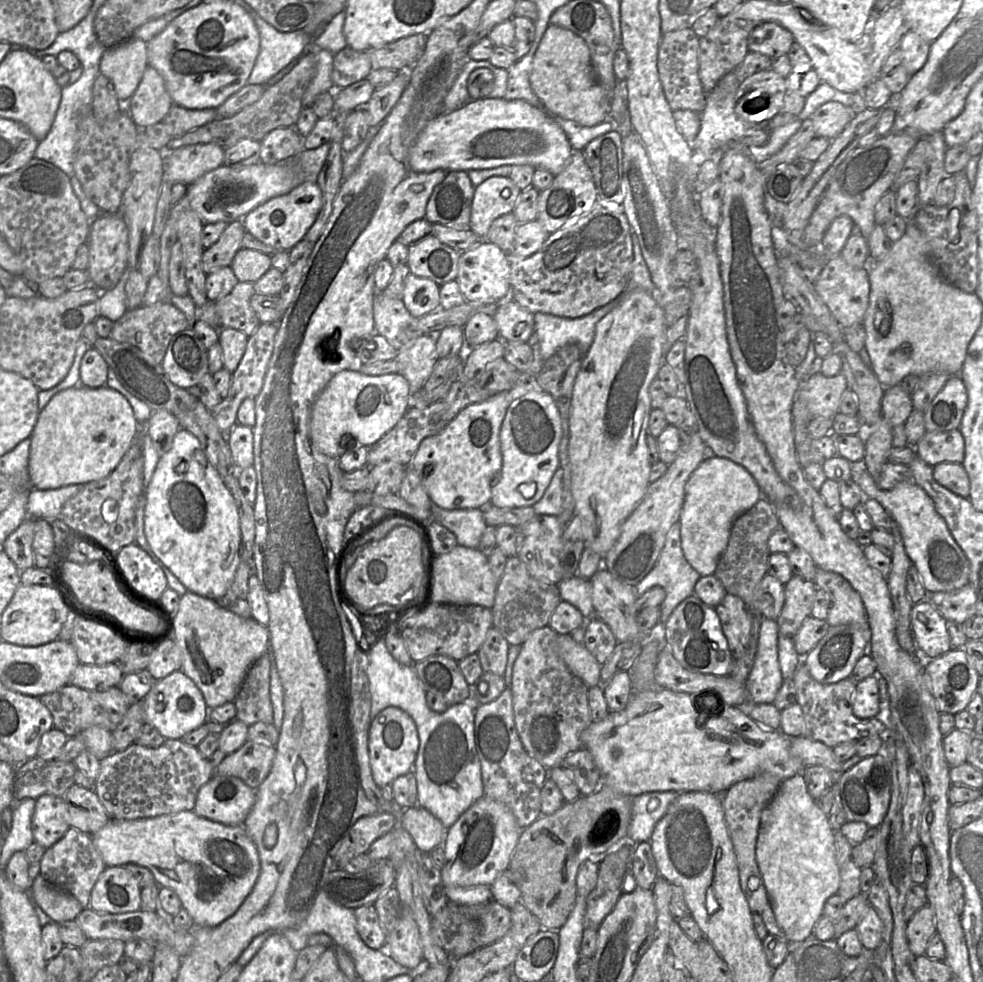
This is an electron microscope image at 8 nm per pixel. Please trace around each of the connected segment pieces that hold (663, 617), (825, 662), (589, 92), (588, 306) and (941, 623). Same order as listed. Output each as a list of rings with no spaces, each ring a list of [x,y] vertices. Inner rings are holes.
[[[674,523],[666,535],[665,544],[653,569],[634,587],[636,594],[641,597],[648,590],[659,586],[666,592],[666,597],[660,608],[660,623],[668,621],[671,613],[683,600],[694,595],[695,584],[701,575],[685,559],[681,547],[680,524]]]
[[[868,622],[864,625],[830,626],[816,647],[802,659],[802,663],[819,683],[837,683],[851,676],[856,662],[864,655],[864,649],[870,641],[871,631]]]
[[[549,25],[536,52],[530,85],[545,110],[582,126],[595,126],[610,116],[610,96],[594,74],[586,42],[570,30]]]
[[[598,199],[590,211],[577,217],[569,225],[550,234],[543,243],[542,247],[537,252],[524,259],[511,259],[511,292],[509,298],[513,299],[517,304],[528,309],[534,314],[538,312],[543,312],[566,318],[578,318],[589,314],[593,310],[602,307],[607,303],[618,300],[627,291],[629,279],[632,273],[632,264],[633,247],[631,226],[629,224],[627,216],[623,211],[622,204]]]
[[[929,599],[913,605],[911,626],[917,653],[925,659],[935,659],[952,649],[948,622]]]

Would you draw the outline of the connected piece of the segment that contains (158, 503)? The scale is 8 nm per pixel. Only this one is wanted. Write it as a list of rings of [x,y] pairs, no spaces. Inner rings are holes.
[[[184,428],[175,435],[171,449],[159,457],[149,483],[144,511],[144,533],[154,554],[187,591],[213,600],[226,594],[240,563],[241,531],[238,509],[222,477],[209,462],[200,441]],[[180,464],[185,465],[182,473],[177,472]]]

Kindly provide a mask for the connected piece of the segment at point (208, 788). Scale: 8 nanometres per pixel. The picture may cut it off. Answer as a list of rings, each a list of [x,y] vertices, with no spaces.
[[[214,776],[199,789],[193,811],[225,825],[243,824],[256,801],[256,790],[233,776]]]

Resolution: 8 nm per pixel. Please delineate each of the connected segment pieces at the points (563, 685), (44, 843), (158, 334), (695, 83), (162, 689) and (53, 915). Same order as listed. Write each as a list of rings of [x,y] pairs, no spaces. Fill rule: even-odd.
[[[549,625],[531,632],[515,660],[512,672],[512,702],[515,726],[525,751],[548,771],[561,766],[571,753],[583,748],[580,734],[592,723],[588,704],[588,687],[567,667],[557,652],[557,637]]]
[[[44,794],[36,799],[31,823],[36,843],[47,849],[61,839],[69,827],[67,805],[62,797]]]
[[[165,301],[127,310],[119,320],[114,322],[109,338],[137,347],[152,366],[161,366],[172,338],[188,328],[190,323],[183,312],[171,302]]]
[[[691,27],[662,35],[658,51],[658,73],[672,111],[691,110],[699,114],[703,112],[707,94],[699,78],[699,37]]]
[[[181,670],[154,680],[144,698],[145,723],[154,726],[165,739],[182,739],[185,734],[205,724],[208,710],[201,691]]]
[[[40,874],[33,881],[32,893],[37,905],[55,923],[74,920],[84,910],[75,896],[52,885]]]

